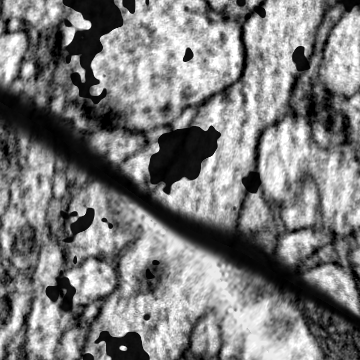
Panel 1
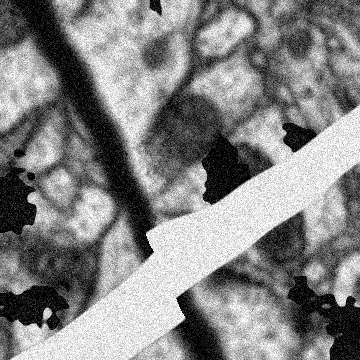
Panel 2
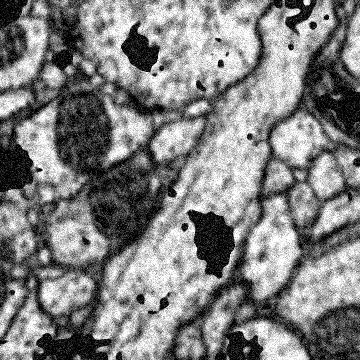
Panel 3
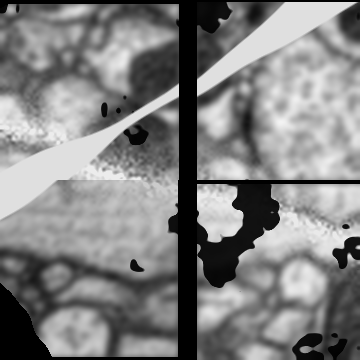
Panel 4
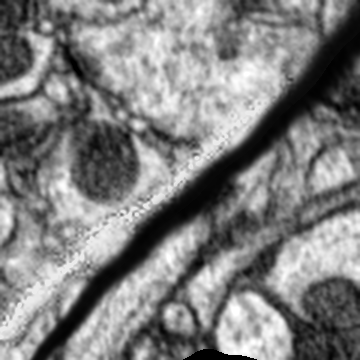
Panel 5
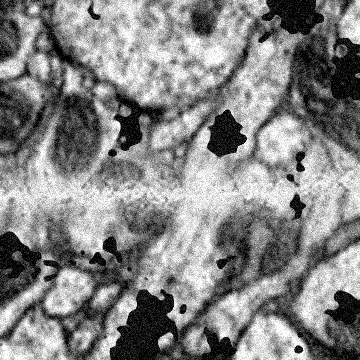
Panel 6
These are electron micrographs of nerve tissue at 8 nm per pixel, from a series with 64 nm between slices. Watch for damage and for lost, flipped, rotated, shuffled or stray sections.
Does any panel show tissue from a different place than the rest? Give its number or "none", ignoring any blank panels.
none

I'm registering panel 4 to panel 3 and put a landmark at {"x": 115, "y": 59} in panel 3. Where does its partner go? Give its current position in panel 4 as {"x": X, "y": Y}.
{"x": 276, "y": 84}

